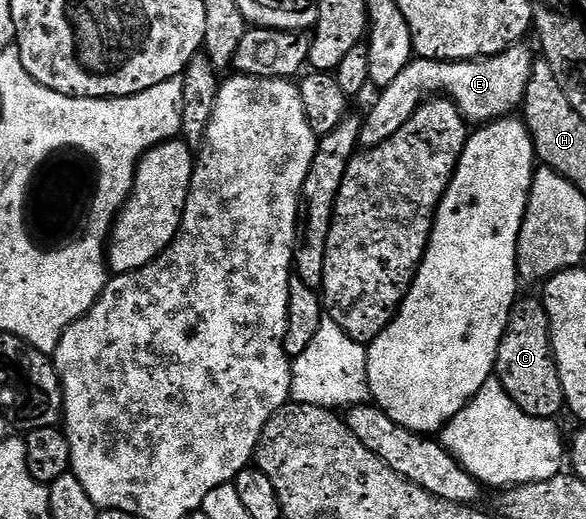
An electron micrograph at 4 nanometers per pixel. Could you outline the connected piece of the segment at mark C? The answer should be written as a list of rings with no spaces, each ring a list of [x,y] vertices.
[[[521,295],[513,302],[504,337],[498,346],[494,376],[502,382],[506,394],[514,398],[516,405],[534,418],[551,420],[559,417],[560,411],[565,411],[562,378],[552,353],[550,318],[544,309],[543,299]]]

